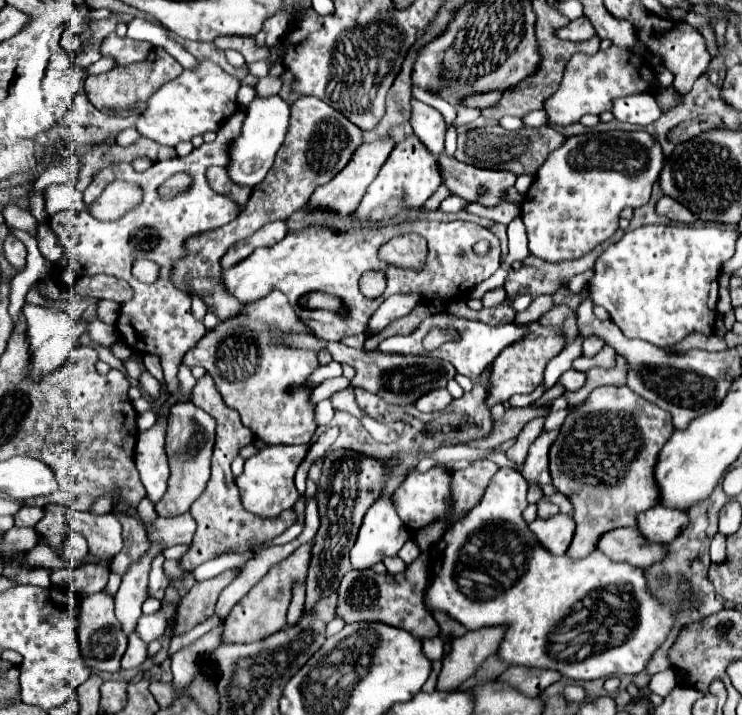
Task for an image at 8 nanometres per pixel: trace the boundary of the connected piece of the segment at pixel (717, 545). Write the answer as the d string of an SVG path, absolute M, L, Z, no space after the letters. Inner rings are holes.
M716 534L710 546L710 558L712 562L722 562L726 558L726 536L724 534Z

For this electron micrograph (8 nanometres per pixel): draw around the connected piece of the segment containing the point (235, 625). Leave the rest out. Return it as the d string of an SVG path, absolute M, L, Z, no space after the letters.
M306 542L296 552L292 552L286 560L274 564L270 572L232 608L230 616L226 618L226 626L222 634L224 642L256 642L284 628L286 610L292 600L292 588L296 582L304 582L310 570L310 546L312 542Z

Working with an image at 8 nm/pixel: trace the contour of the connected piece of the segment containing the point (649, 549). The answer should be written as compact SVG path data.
M618 528L598 538L596 550L602 550L614 562L626 562L632 566L648 566L666 554L666 544L650 544L636 528Z

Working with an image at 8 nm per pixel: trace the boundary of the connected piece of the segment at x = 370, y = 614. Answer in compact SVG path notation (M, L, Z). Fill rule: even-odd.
M422 552L402 574L376 574L374 570L352 570L348 572L338 586L338 606L334 618L344 620L346 624L354 622L382 622L394 628L402 628L416 636L418 640L438 636L438 622L424 608L422 596L428 582L428 554Z

